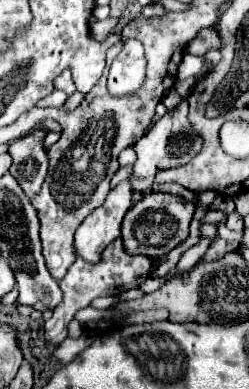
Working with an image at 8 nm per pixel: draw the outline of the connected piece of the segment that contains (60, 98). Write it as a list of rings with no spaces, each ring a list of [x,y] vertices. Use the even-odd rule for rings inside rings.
[[[52,91],[48,97],[40,99],[36,105],[38,107],[62,107],[66,103],[66,99],[68,99],[68,95],[64,91]]]

